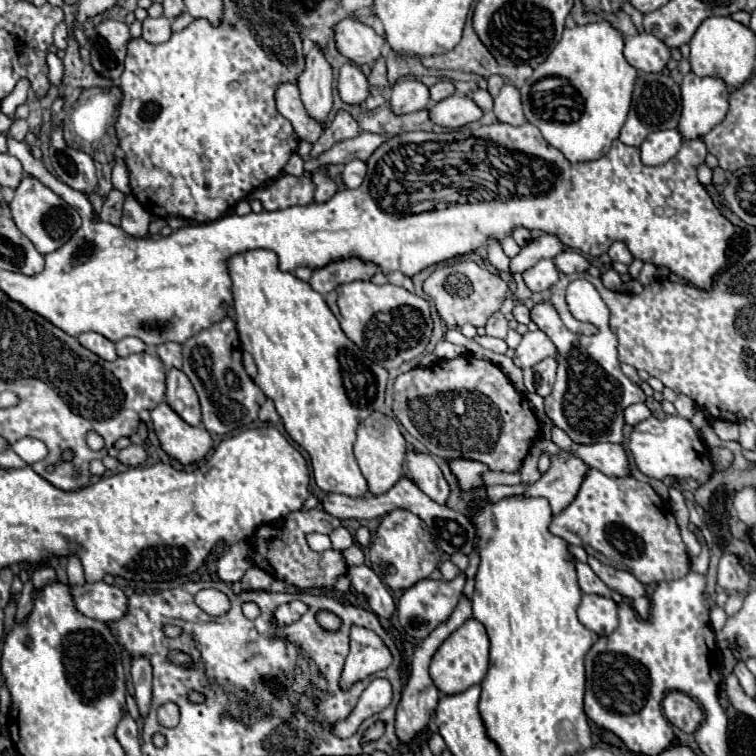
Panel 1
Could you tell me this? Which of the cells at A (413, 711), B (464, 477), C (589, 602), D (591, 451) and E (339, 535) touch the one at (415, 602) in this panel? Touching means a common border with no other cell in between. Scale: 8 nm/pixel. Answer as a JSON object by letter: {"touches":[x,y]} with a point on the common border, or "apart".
{"A":{"touches":[445,620]},"B":"apart","C":"apart","D":"apart","E":"apart"}

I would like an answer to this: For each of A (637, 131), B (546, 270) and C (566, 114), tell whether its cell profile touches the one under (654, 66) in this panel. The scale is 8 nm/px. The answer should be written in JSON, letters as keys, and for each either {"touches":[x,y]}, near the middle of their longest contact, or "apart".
{"A":{"touches":[650,72]},"B":"apart","C":{"touches":[626,58]}}

